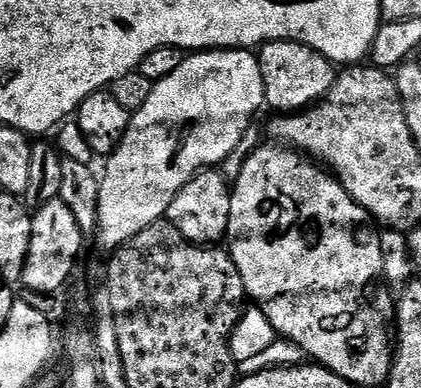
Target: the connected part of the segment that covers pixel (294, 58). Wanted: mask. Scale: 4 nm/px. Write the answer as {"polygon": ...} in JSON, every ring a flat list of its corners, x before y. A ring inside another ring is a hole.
{"polygon":[[270,41,258,50,263,95,279,115,290,115,318,105,335,86,337,69,326,57,296,41]]}

